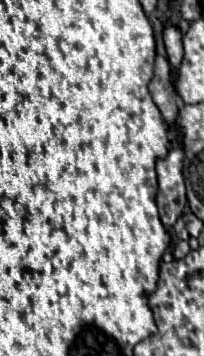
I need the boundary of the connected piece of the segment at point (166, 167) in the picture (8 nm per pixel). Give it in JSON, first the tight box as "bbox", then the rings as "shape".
{"bbox":[156,149,186,227],"shape":[[[170,149],[166,159],[156,163],[156,171],[158,171],[156,203],[158,203],[160,221],[164,227],[172,227],[186,207],[182,159],[184,159],[182,149]]]}

